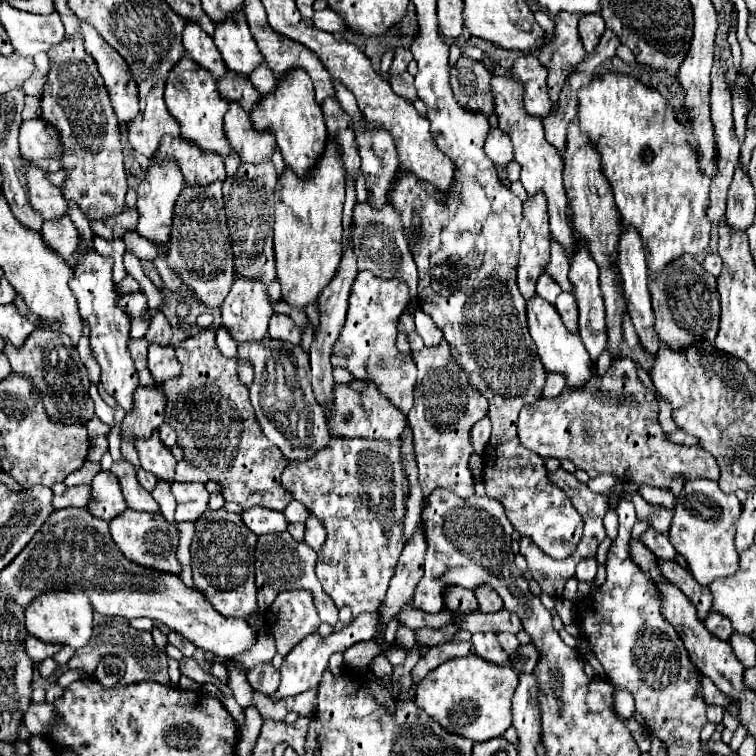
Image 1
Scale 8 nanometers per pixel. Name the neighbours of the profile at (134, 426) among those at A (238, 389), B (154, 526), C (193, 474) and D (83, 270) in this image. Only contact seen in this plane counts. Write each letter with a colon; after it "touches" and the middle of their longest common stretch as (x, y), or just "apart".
A: touches (164, 402)
B: apart
C: apart
D: touches (132, 400)

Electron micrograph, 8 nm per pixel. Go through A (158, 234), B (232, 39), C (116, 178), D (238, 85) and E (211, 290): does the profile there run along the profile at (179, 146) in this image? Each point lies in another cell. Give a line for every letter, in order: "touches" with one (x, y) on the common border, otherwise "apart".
A: touches (176, 165)
B: apart
C: apart
D: apart
E: touches (205, 185)

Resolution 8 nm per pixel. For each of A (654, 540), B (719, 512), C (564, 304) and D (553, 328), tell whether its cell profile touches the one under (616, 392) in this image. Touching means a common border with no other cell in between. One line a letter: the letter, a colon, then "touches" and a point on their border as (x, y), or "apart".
A: apart
B: touches (701, 478)
C: apart
D: touches (581, 386)

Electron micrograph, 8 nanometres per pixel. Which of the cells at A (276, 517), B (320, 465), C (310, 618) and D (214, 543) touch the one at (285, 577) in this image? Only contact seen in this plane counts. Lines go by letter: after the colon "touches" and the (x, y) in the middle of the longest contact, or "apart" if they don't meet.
A: touches (272, 533)
B: touches (321, 585)
C: touches (299, 588)
D: touches (254, 576)

